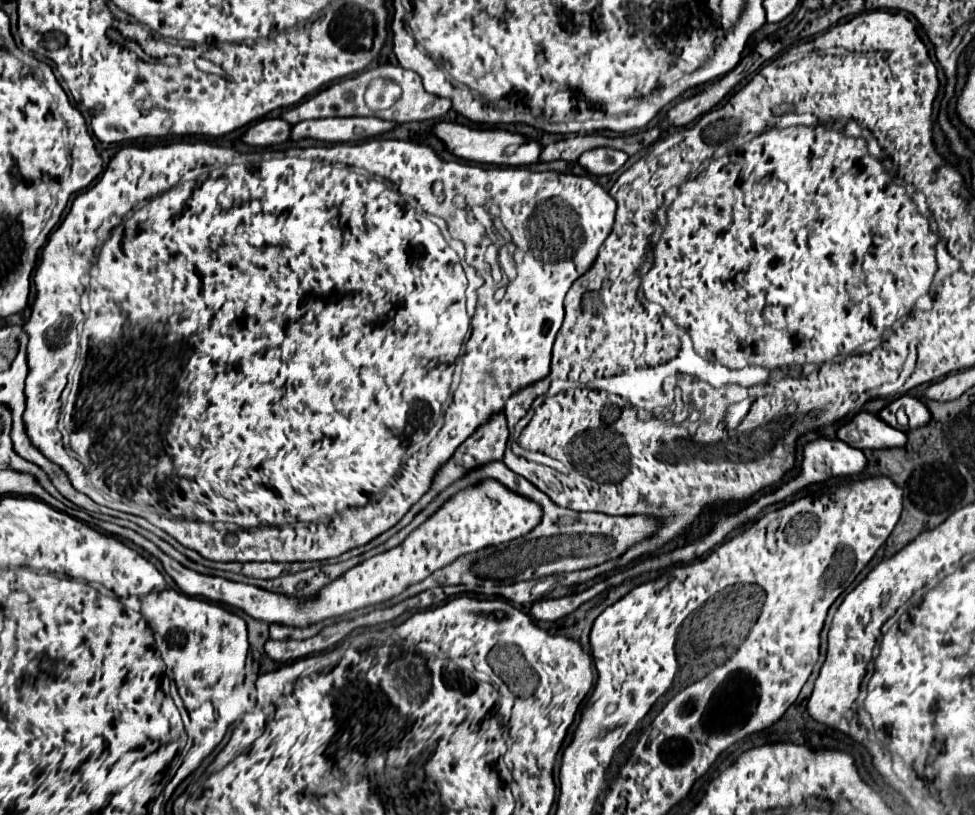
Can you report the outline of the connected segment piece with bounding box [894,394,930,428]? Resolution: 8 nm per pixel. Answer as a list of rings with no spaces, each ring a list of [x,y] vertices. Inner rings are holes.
[[[908,394],[900,396],[894,400],[894,404],[896,404],[894,412],[898,408],[904,408],[906,416],[908,416],[908,428],[918,428],[918,424],[926,424],[926,420],[930,420],[928,408],[914,396],[908,396]]]

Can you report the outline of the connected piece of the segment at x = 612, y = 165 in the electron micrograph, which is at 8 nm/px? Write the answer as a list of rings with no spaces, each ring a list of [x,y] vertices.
[[[594,148],[594,150],[584,152],[578,158],[578,164],[594,176],[608,176],[620,170],[626,160],[628,160],[626,152],[612,150],[612,148]]]

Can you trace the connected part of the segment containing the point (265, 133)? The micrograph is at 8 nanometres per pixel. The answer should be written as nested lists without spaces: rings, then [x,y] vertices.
[[[266,118],[252,124],[240,138],[250,146],[268,148],[286,142],[288,136],[290,136],[290,124],[286,124],[282,118]]]

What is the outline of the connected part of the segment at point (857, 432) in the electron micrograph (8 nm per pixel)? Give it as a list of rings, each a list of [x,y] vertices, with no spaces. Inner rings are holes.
[[[862,410],[858,412],[852,420],[848,420],[844,426],[838,428],[836,436],[858,448],[858,450],[866,450],[866,448],[902,448],[902,444],[906,444],[906,434],[890,428],[884,420],[880,420],[878,416]]]

